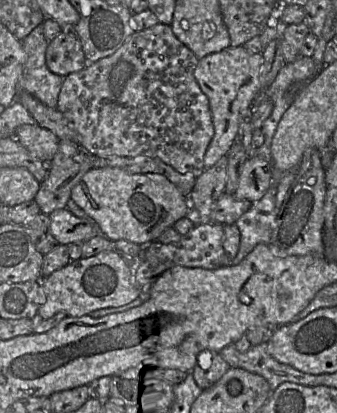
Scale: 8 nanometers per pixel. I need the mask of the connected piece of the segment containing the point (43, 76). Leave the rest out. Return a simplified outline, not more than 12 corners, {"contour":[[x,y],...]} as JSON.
{"contour":[[43,23],[20,41],[26,54],[18,93],[56,108],[63,78],[45,61]]}

